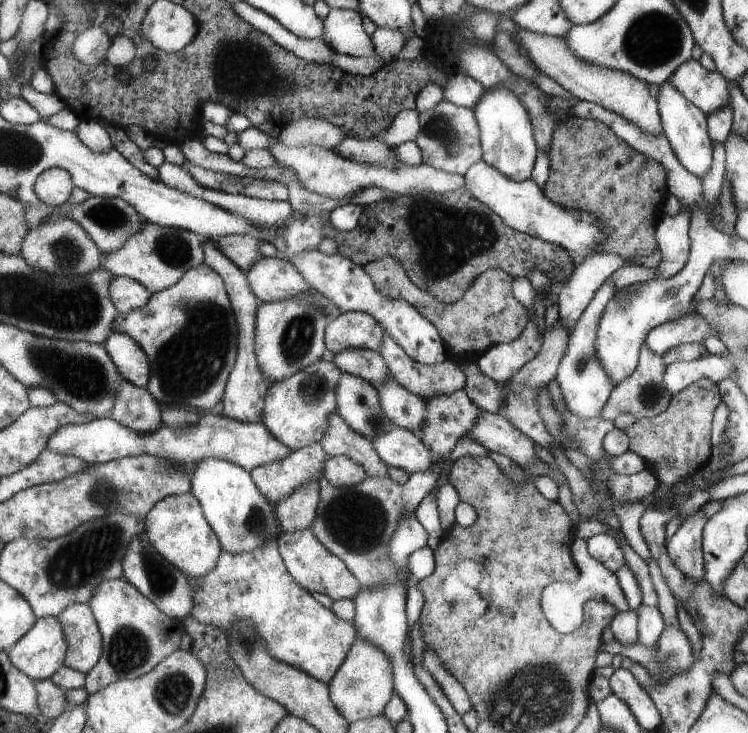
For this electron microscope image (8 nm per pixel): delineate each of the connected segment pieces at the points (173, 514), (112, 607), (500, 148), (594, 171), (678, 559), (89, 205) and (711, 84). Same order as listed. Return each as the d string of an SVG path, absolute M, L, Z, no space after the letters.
M191 492L170 495L158 503L145 518L144 532L158 552L188 578L204 577L217 566L221 558L221 542L206 520L201 502Z
M122 577L101 582L88 604L97 619L104 642L101 660L87 672L85 678L85 687L90 695L111 682L142 677L160 665L170 653L181 648L181 638L186 632L183 619L172 618L161 611Z
M498 85L485 92L472 108L476 111L477 123L481 129L481 160L516 182L530 179L539 156L539 148L529 110L523 105L521 98L506 87Z
M574 116L555 130L550 153L552 173L544 194L563 207L587 210L604 222L607 240L599 252L644 260L658 249L655 232L669 194L668 175L661 164L634 150L602 122Z
M695 510L682 520L681 528L667 541L667 553L672 562L690 579L704 579L705 566L702 550L703 526L709 516Z
M90 196L85 202L73 208L67 210L62 208L62 212L63 214L68 214L68 216L73 216L78 222L82 223L82 228L97 243L102 253L118 250L126 242L126 239L138 232L140 227L146 222L134 210L133 206L119 198Z
M693 58L685 62L668 81L708 116L731 104L730 82L725 75L706 70L700 61Z

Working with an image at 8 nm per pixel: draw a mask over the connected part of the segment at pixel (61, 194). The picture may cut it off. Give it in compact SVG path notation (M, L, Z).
M56 167L48 169L38 179L37 193L44 203L61 206L72 198L74 186L73 174L69 170Z

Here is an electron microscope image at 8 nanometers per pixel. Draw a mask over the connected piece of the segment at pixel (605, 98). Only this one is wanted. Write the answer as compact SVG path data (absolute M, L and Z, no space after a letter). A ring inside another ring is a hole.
M518 27L515 38L537 69L560 83L560 86L573 95L577 101L594 102L610 112L616 112L618 117L624 117L626 121L632 122L641 131L650 135L658 136L664 132L660 106L644 81L619 70L607 69L586 62L569 47L569 42L564 37L535 33Z

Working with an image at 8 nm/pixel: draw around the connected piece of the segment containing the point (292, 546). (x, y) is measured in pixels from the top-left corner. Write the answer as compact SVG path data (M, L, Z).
M312 529L297 530L291 533L281 530L281 534L277 538L277 545L290 574L306 590L312 593L327 594L335 601L338 599L354 600L362 589L357 575L349 569L345 562L342 562L341 558L338 558L322 544Z

